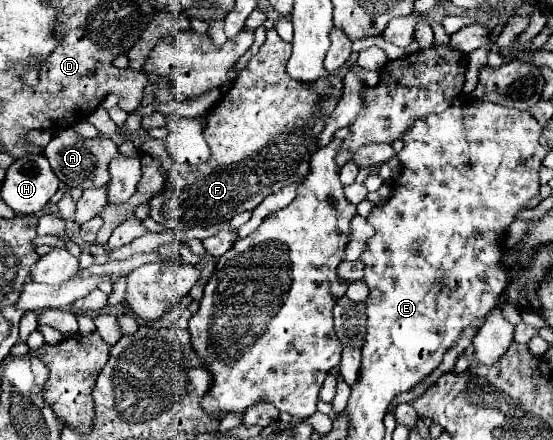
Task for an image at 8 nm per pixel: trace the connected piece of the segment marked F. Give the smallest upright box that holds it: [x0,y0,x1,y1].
[148,29,344,230]

